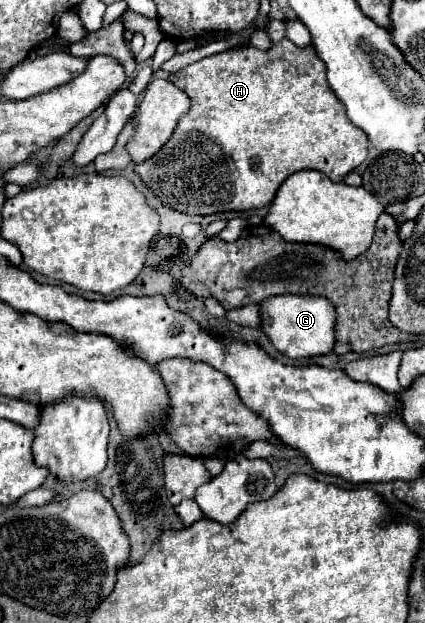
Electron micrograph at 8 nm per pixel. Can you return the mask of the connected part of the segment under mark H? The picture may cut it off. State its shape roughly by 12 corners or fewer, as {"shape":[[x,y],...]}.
{"shape":[[314,48],[226,50],[136,164],[184,214],[270,206],[298,170],[340,182],[366,134]]}

